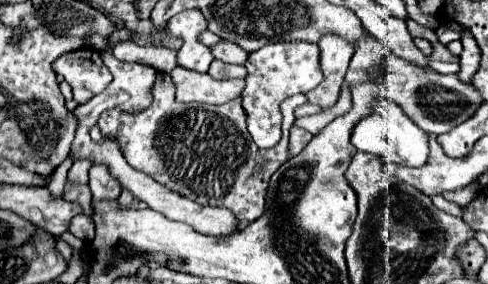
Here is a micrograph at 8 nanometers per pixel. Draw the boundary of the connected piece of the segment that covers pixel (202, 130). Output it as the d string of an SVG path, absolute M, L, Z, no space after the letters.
M158 73L156 83L154 83L154 101L150 105L150 117L140 117L140 115L128 115L120 109L110 109L104 111L98 119L98 127L102 131L102 137L106 139L114 139L120 145L122 155L126 157L126 161L150 175L152 179L156 179L158 183L166 185L168 189L200 203L200 205L214 205L214 207L226 207L230 209L238 221L254 221L264 213L264 195L266 195L266 187L268 187L268 179L270 175L288 161L288 149L290 127L296 121L296 107L306 103L304 95L292 95L288 97L280 109L284 115L284 135L282 141L279 141L276 147L272 149L260 149L258 145L252 142L251 136L246 129L246 113L242 109L242 101L240 97L236 97L234 101L228 101L224 105L184 105L178 103L174 99L174 87L172 87L172 79L166 73Z

